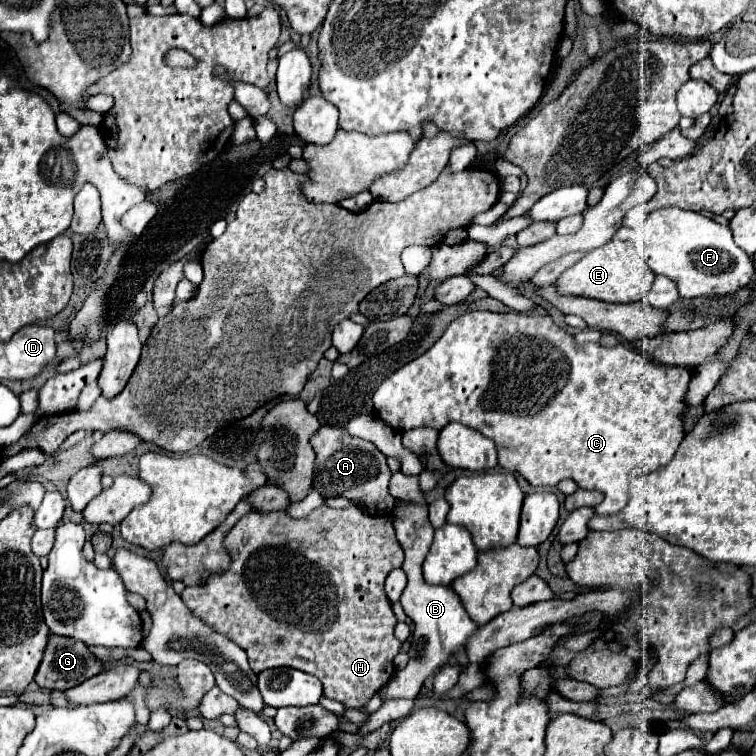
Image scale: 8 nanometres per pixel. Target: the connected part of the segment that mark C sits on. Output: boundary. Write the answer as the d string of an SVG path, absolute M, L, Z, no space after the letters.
M470 311L464 313L462 317L454 319L444 335L420 357L414 361L406 363L402 369L392 373L382 381L382 385L374 391L372 401L374 401L374 411L380 413L380 419L388 423L392 429L398 433L416 429L416 427L432 427L440 431L444 425L458 421L464 423L466 427L472 427L492 439L496 443L498 451L498 465L520 473L532 487L554 487L562 479L574 479L578 487L584 489L596 489L604 493L604 501L596 507L598 515L612 515L618 513L626 503L628 503L628 489L630 483L644 473L652 473L660 467L664 467L676 453L680 441L684 439L684 423L682 423L682 413L688 407L684 403L684 393L688 391L690 383L690 371L684 367L666 367L656 361L652 361L646 353L626 347L626 345L616 345L612 349L606 349L598 343L586 343L586 345L576 345L576 339L568 333L564 333L550 315L524 315L524 313L490 313L490 311Z

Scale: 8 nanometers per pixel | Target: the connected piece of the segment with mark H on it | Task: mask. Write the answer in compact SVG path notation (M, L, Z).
M326 505L314 509L308 517L304 519L292 519L286 515L286 511L276 511L276 513L248 513L246 517L242 517L224 537L224 549L228 551L228 555L232 557L232 565L228 567L228 571L224 573L216 573L214 577L210 577L204 585L200 587L186 587L182 591L182 601L188 605L188 609L200 617L202 621L210 623L212 629L216 629L218 633L228 635L234 643L238 643L250 661L250 669L254 673L260 673L264 669L272 669L272 667L292 667L292 669L300 669L304 673L310 673L314 677L318 677L324 685L324 697L334 699L344 703L348 709L362 709L374 693L378 693L388 681L390 677L396 673L394 667L394 657L398 655L402 643L394 637L394 627L396 627L396 617L392 613L392 607L384 595L384 581L388 577L388 573L392 569L402 567L404 561L404 553L402 547L396 539L396 533L392 529L392 521L388 515L374 515L368 513L366 509L358 507L358 505L350 505L344 509L330 509Z

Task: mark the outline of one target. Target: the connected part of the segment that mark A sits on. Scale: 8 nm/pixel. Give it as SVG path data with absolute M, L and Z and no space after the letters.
M322 425L316 435L312 435L312 447L316 453L316 481L314 489L322 497L348 497L358 505L364 505L376 513L390 513L396 505L396 499L388 493L390 469L386 465L386 457L372 445L370 441L348 437L344 427Z

